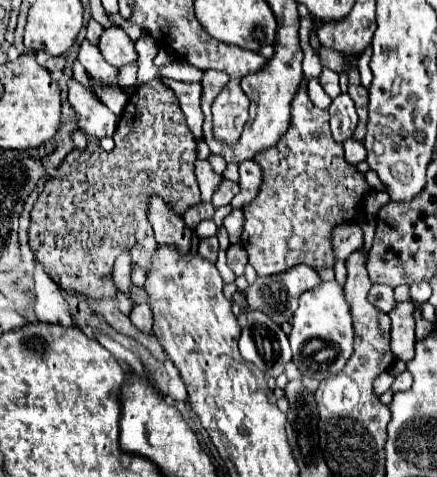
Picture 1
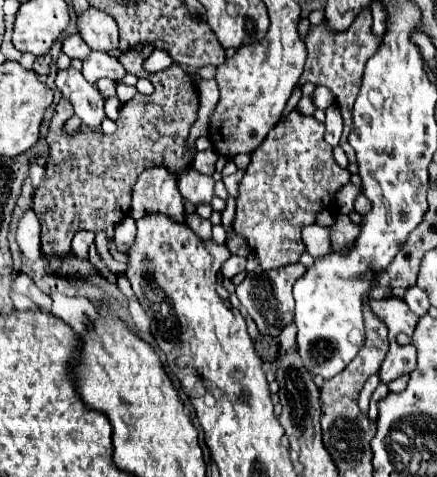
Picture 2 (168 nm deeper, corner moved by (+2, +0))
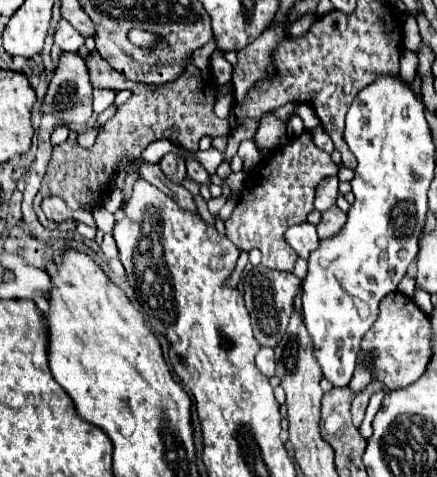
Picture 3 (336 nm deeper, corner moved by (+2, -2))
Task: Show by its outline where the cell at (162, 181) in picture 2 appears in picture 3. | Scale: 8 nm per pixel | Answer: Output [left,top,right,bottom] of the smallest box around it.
[159,155,185,185]

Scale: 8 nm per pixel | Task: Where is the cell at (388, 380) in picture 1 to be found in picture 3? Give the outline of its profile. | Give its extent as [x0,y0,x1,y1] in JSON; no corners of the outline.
[353,383,383,427]

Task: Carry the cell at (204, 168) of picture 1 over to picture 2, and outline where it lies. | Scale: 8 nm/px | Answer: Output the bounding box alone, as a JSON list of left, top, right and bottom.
[193,147,219,175]

